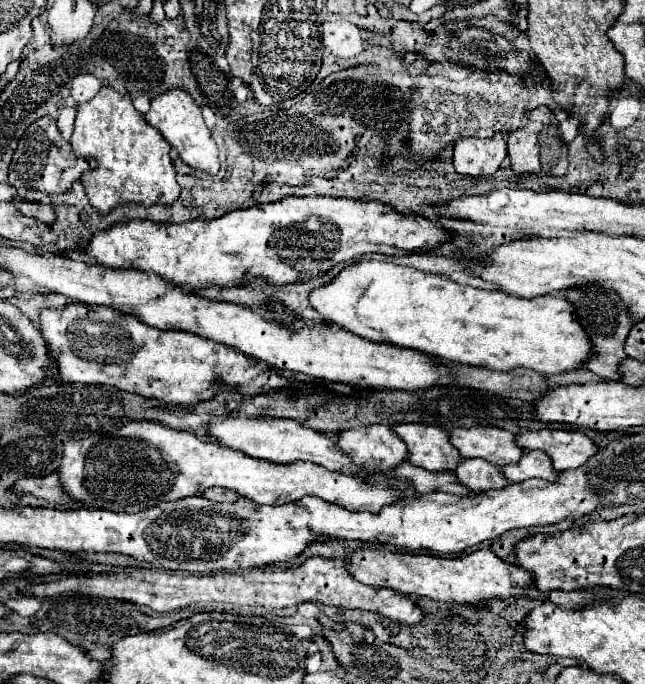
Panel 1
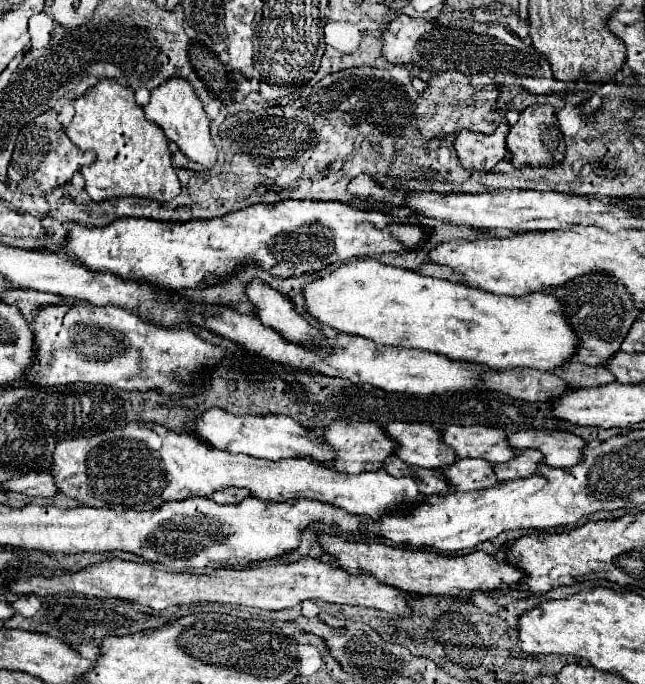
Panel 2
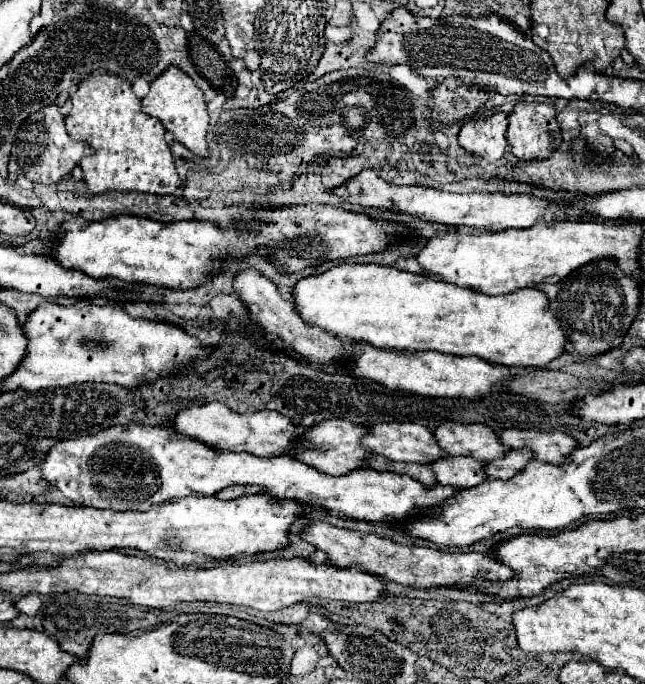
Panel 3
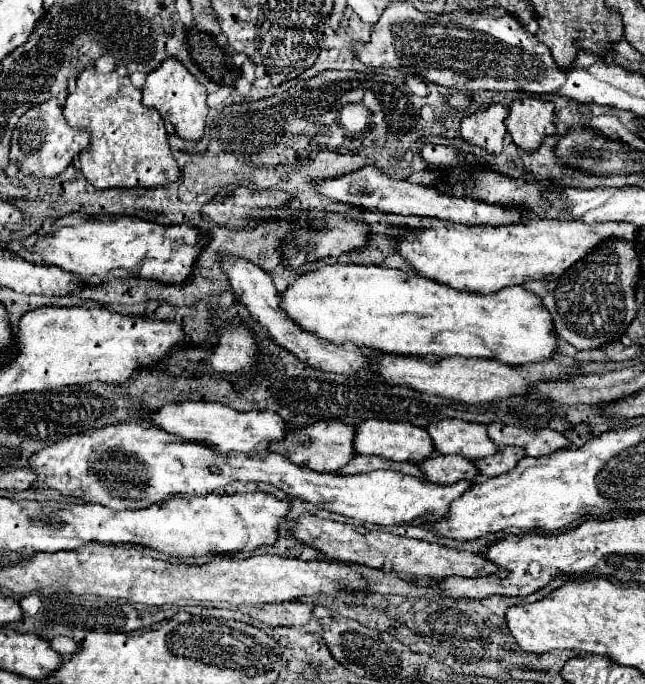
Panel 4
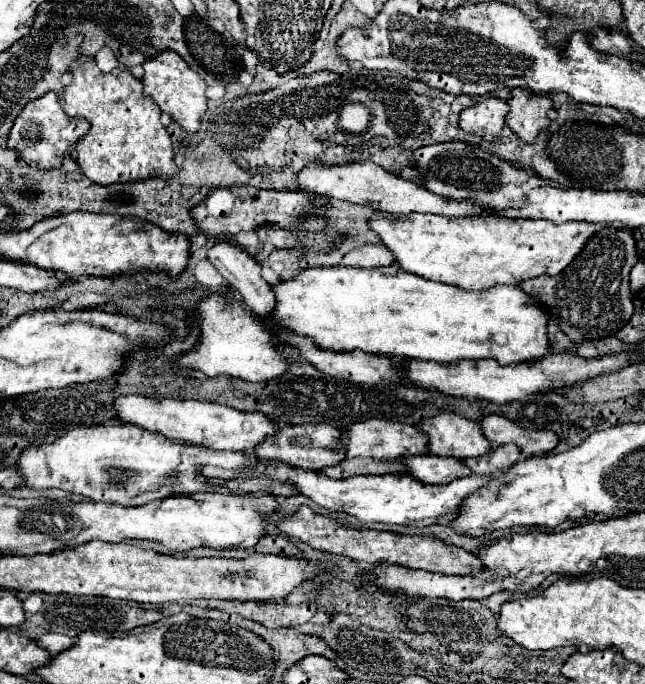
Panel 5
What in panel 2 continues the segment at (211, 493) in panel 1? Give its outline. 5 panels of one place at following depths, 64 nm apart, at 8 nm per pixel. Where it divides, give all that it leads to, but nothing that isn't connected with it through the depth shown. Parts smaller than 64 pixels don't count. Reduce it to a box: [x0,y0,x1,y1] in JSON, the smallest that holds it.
[210,488,248,504]

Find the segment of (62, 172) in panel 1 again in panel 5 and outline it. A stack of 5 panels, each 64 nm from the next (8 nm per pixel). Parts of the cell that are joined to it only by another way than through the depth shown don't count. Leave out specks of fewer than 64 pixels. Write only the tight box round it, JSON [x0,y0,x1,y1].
[8,92,88,170]

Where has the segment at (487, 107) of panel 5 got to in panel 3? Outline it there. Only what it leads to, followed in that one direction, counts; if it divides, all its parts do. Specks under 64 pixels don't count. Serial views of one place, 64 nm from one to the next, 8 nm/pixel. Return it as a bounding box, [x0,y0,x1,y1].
[458,112,508,162]

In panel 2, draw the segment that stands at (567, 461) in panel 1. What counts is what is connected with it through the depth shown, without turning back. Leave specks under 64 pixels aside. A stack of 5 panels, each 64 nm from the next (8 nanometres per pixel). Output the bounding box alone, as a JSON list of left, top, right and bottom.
[508,430,586,468]

